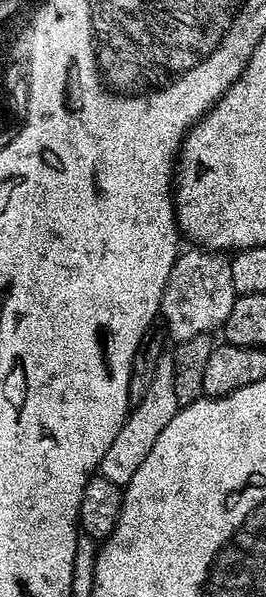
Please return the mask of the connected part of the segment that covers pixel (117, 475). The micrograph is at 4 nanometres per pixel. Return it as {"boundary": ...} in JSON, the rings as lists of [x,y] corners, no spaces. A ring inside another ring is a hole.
{"boundary":[[[162,355],[158,358],[158,366],[148,391],[143,397],[139,397],[133,402],[130,412],[126,415],[124,427],[120,427],[116,439],[112,439],[112,447],[108,447],[104,459],[100,459],[98,464],[100,476],[120,487],[125,487],[132,479],[132,475],[136,475],[140,463],[144,463],[148,451],[152,451],[152,443],[156,443],[160,431],[164,431],[164,427],[168,427],[172,415],[176,415],[179,408],[176,399],[176,383],[172,383],[172,356]]]}

